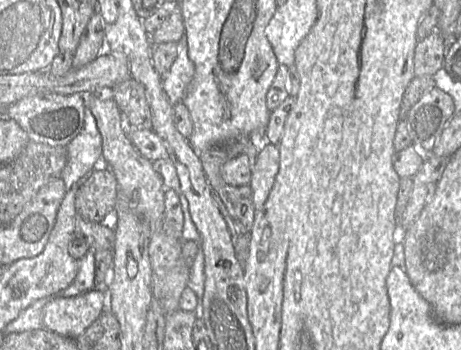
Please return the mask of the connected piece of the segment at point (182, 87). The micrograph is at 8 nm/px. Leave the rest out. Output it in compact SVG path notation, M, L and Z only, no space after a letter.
M186 31L177 45L178 55L169 72L162 77L163 89L172 104L183 101L195 73L194 64L188 57Z

